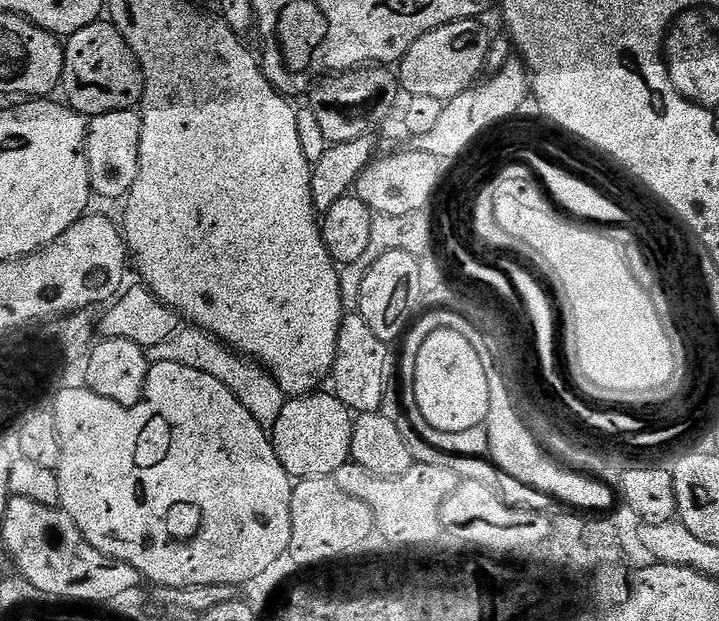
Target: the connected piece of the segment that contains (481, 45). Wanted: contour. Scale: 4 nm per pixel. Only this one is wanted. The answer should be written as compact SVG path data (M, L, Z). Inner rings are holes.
M479 19L456 20L422 34L422 38L418 38L418 42L414 42L403 60L399 61L399 87L405 93L408 91L409 97L425 96L445 102L467 92L481 79L480 72L485 71L487 62L490 34L480 23Z

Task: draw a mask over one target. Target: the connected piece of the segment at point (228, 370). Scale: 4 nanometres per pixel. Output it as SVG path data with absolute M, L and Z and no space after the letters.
M195 326L181 327L173 336L166 338L166 342L158 342L158 346L147 349L147 354L149 365L158 362L178 362L178 366L194 366L194 370L202 370L206 374L218 378L218 382L222 382L222 386L226 386L230 390L230 394L234 394L234 398L238 398L238 402L242 402L242 406L246 406L246 410L250 410L250 414L254 414L254 422L258 422L265 430L270 430L274 426L274 422L278 422L278 414L282 414L282 406L286 399L284 391L276 385L275 380L264 371L263 367L257 366L253 361L233 352L227 344L221 344L219 340L201 332Z

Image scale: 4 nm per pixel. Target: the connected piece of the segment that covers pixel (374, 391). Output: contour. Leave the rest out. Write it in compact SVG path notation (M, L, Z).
M358 314L345 315L338 330L336 361L330 380L336 383L334 395L353 413L379 412L385 406L384 395L388 392L388 348L389 341L378 338L370 326Z

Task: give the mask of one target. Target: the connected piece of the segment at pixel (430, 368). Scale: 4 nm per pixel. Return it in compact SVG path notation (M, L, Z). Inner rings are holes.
M440 329L418 350L414 390L418 410L430 426L447 432L461 432L481 427L490 410L490 386L478 353L470 342L452 329Z

